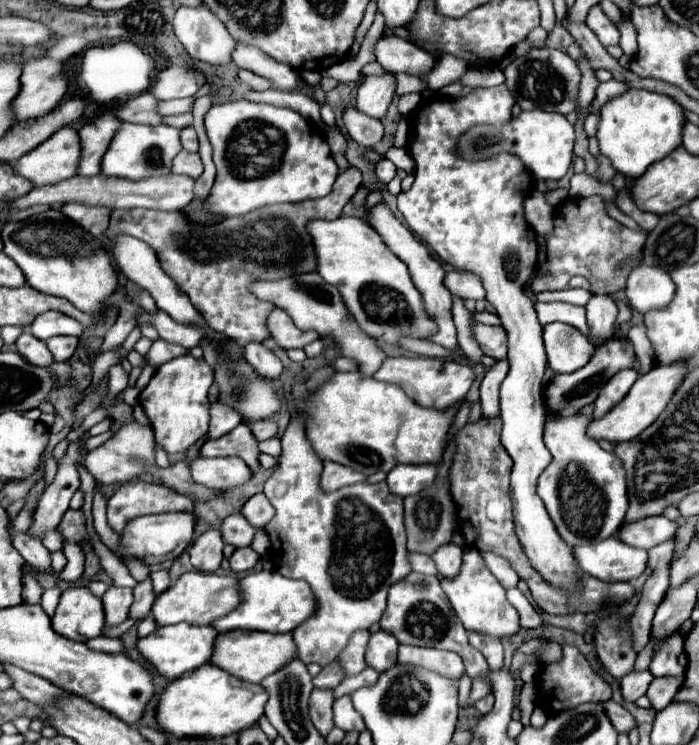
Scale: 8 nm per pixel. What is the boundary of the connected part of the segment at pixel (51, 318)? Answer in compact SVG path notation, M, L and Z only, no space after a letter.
M46 311L42 315L38 315L30 329L28 329L34 337L38 337L40 341L46 341L50 337L56 337L56 335L74 335L74 337L80 337L84 333L84 327L76 321L76 319L70 319L68 315L62 315L58 311Z

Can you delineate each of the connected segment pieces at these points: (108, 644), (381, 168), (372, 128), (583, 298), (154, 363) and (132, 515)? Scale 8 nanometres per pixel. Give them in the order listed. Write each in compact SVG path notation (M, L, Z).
M100 635L96 639L92 639L90 643L86 643L90 649L96 649L96 651L104 651L104 653L122 653L124 651L124 643L120 637L106 637L106 635Z
M382 159L382 161L378 161L378 165L376 165L376 175L378 175L378 179L380 179L382 183L390 183L392 177L396 175L396 165L394 165L390 159Z
M354 107L344 111L344 125L346 125L350 137L368 149L372 149L376 143L380 143L380 139L384 135L384 127L378 119L370 119L370 117L358 113Z
M564 289L564 291L542 291L536 293L538 301L566 301L574 305L586 305L592 293L588 289Z
M162 339L153 342L145 356L148 365L157 368L158 365L175 357L188 354L188 350L179 345L172 345Z
M130 481L116 489L116 493L108 499L108 525L114 533L122 535L128 521L150 515L150 513L166 513L166 511L192 511L192 499L174 493L166 485Z

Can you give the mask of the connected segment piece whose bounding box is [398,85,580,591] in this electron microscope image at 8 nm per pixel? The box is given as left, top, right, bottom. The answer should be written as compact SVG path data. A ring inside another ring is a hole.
M506 85L490 87L490 89L474 89L474 93L460 97L460 99L440 99L422 105L420 117L408 117L410 123L410 155L416 161L416 181L410 191L398 195L398 209L404 215L408 227L422 237L434 251L436 255L450 263L452 267L460 271L470 271L476 273L482 279L482 285L486 289L486 299L494 305L502 327L506 329L508 335L508 363L510 371L502 383L500 389L500 417L504 421L502 427L502 445L514 459L512 467L512 485L510 485L510 497L514 505L514 525L516 525L516 535L532 561L534 569L540 571L540 575L552 583L554 587L562 589L576 589L578 587L578 567L572 557L572 547L566 547L562 539L558 539L558 531L554 531L554 523L550 523L550 517L546 515L544 503L536 495L536 481L538 473L544 471L546 463L550 463L550 451L546 449L542 441L542 427L546 423L546 401L544 401L544 391L542 391L542 375L546 369L546 353L544 353L544 343L542 343L542 325L536 319L534 303L524 295L524 283L534 275L536 271L536 233L534 229L526 223L524 219L524 199L532 193L534 189L534 179L518 163L518 159L512 159L510 155L498 155L494 159L486 159L480 163L470 163L464 161L456 155L456 141L458 135L468 131L474 125L480 123L490 123L490 125L502 125L508 123L512 117L512 105L514 97L510 91L506 91Z

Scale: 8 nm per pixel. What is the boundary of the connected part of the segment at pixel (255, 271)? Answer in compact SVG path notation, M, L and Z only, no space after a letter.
M350 167L338 175L334 191L322 199L262 207L250 215L222 219L208 227L192 225L182 211L112 211L106 237L128 233L150 243L158 251L162 269L190 297L208 327L224 333L240 347L246 347L252 341L260 343L270 337L266 335L266 315L274 309L270 303L262 303L250 295L250 279L280 279L282 275L296 275L298 271L316 271L314 249L306 235L306 223L310 219L340 217L342 207L352 199L360 183L360 171Z

